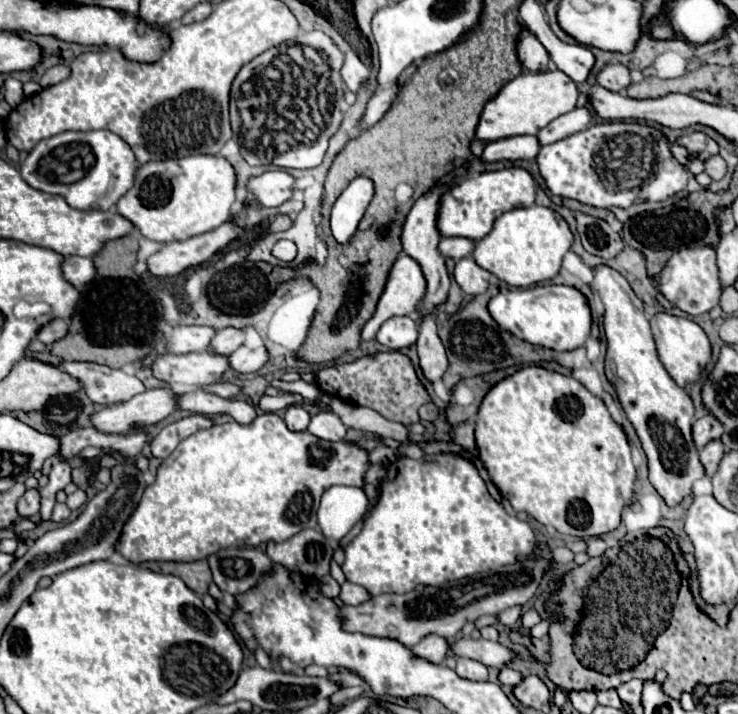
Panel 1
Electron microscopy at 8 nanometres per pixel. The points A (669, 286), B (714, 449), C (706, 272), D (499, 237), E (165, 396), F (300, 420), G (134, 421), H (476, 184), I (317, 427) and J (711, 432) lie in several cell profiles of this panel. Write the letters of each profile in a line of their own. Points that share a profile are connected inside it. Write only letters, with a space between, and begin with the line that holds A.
A C
B
D
E G
F
H
I
J

